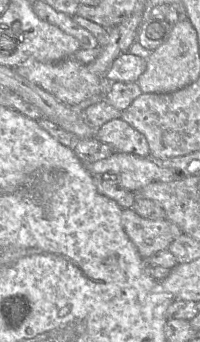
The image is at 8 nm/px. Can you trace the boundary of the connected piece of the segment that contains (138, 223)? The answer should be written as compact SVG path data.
M131 208L122 210L121 222L128 238L144 260L158 251L168 250L169 245L183 234L168 219L146 219Z

